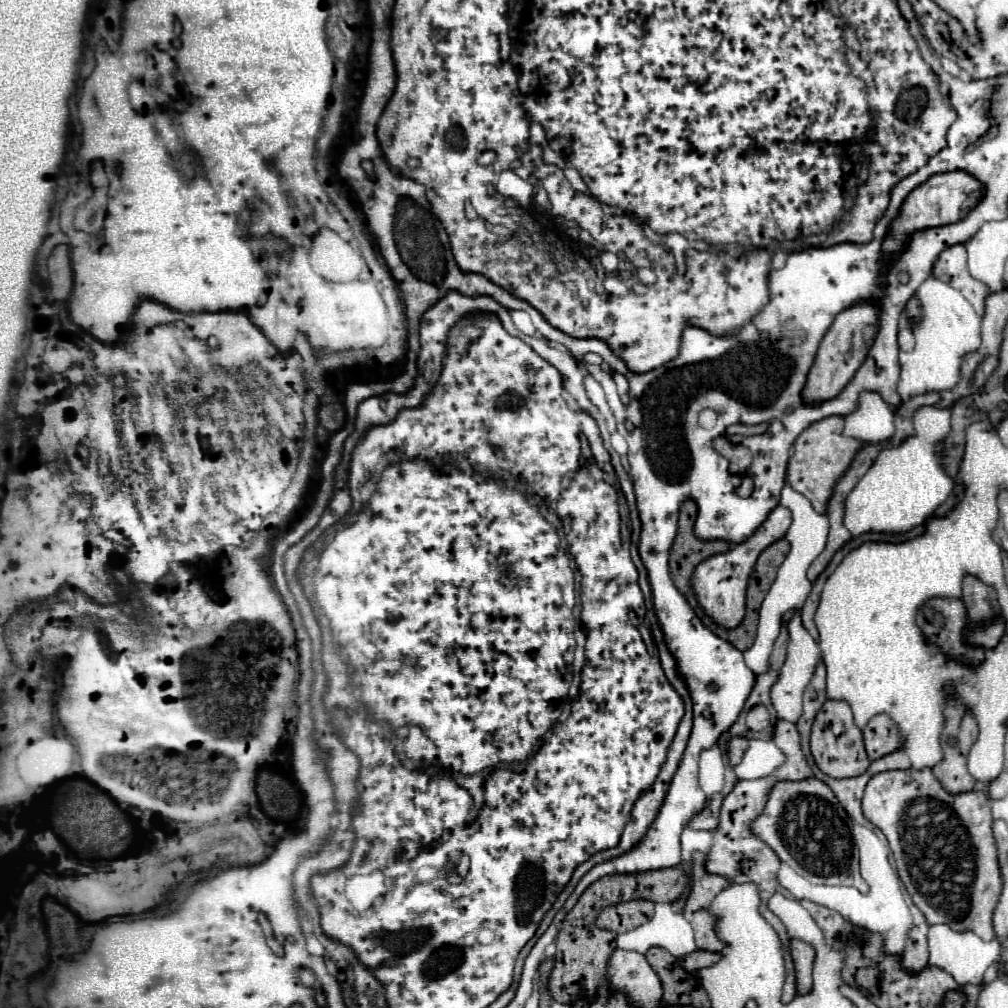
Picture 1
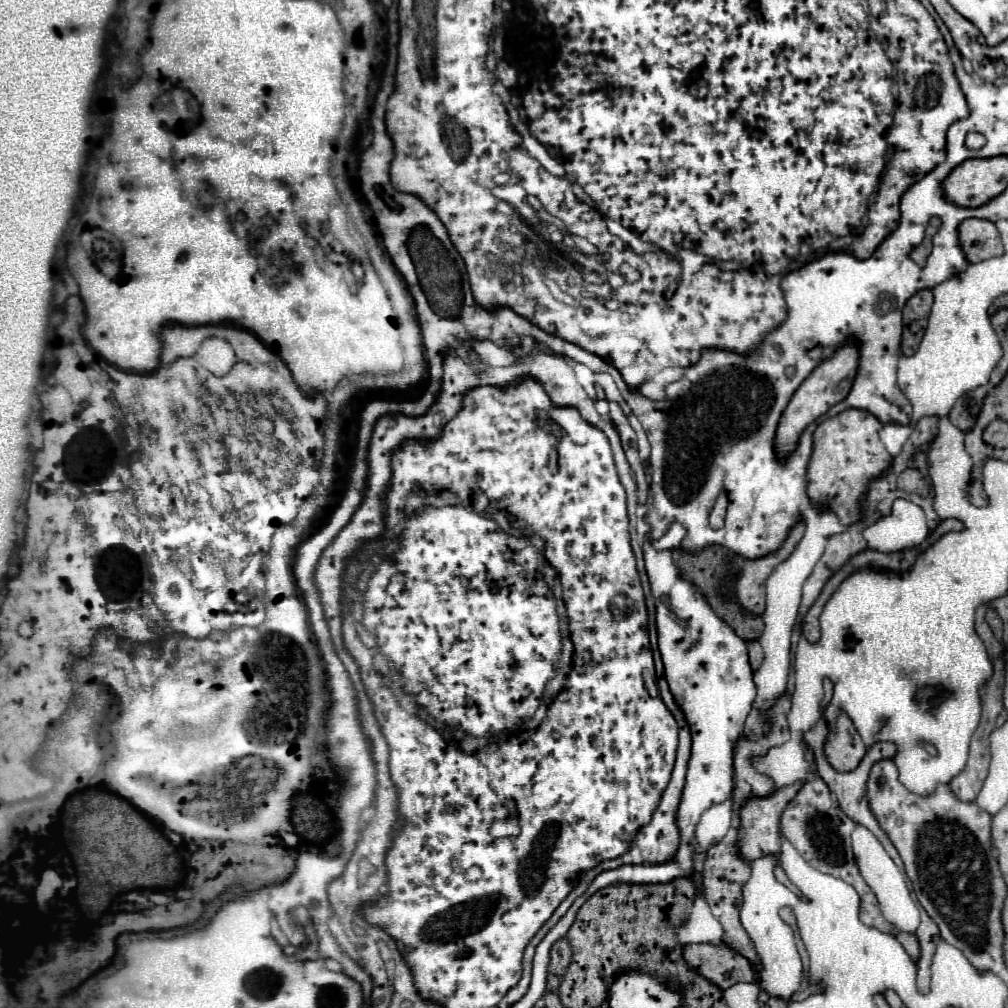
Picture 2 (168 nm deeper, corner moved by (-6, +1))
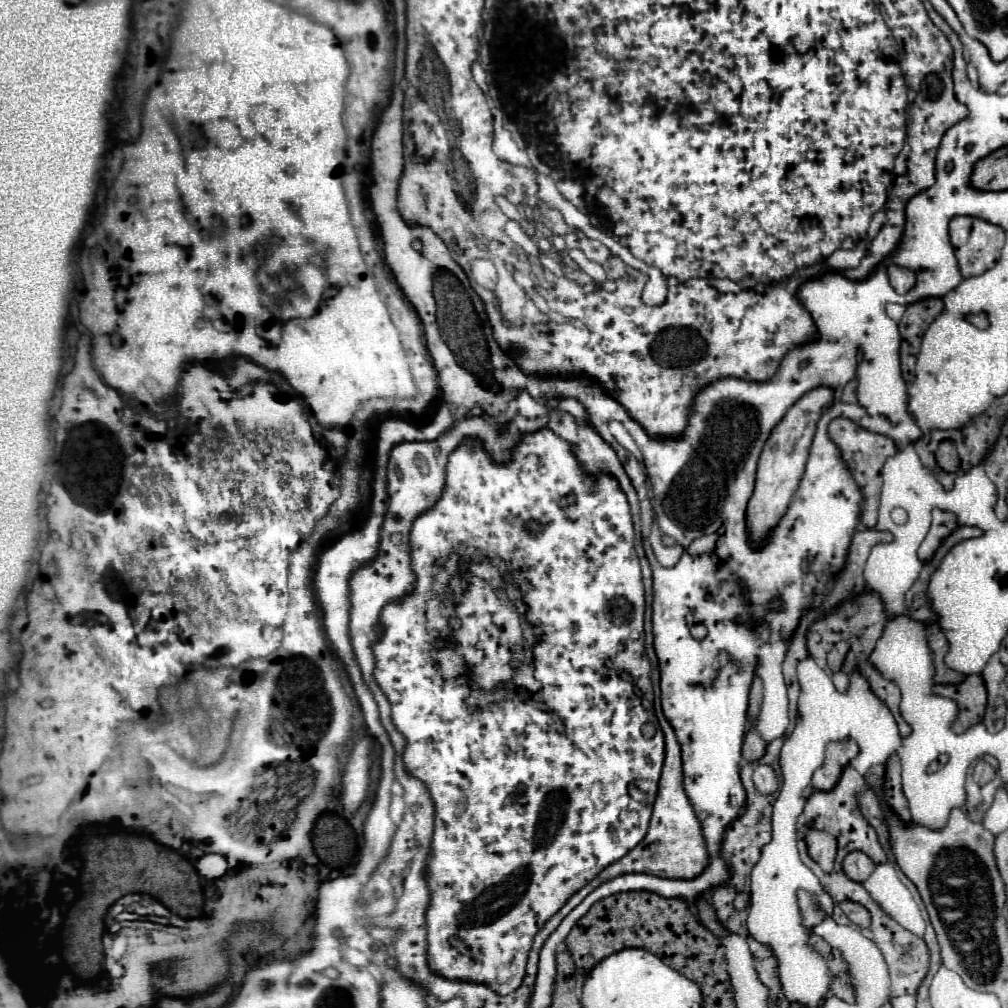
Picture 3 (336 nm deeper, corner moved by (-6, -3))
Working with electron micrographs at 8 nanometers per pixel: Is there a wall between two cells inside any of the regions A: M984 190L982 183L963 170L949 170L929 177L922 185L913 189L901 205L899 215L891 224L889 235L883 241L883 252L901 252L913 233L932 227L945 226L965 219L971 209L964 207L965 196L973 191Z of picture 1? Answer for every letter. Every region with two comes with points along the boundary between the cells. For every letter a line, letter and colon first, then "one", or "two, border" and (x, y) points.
A: one

